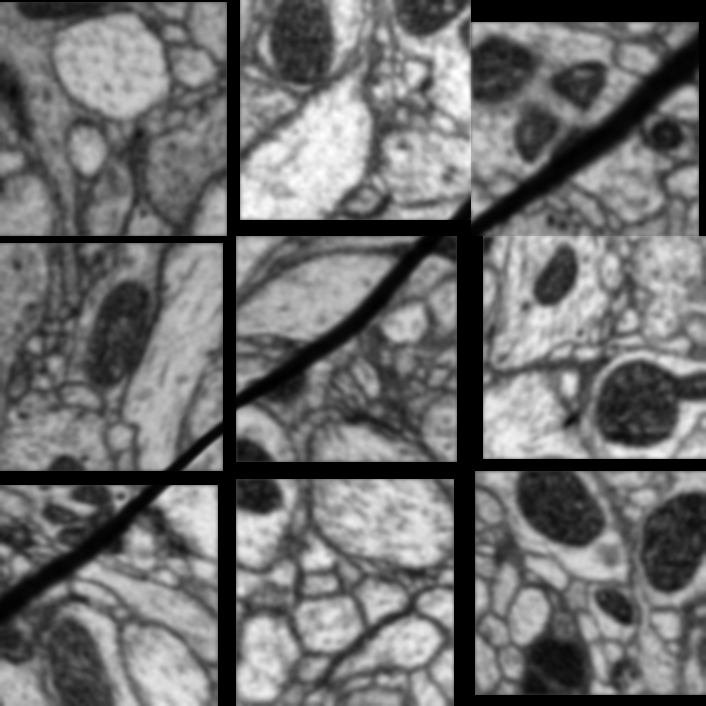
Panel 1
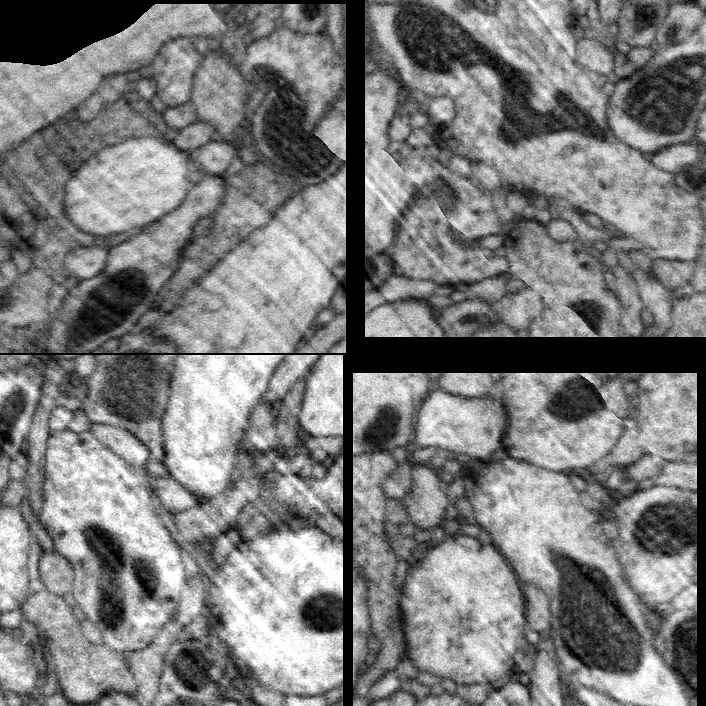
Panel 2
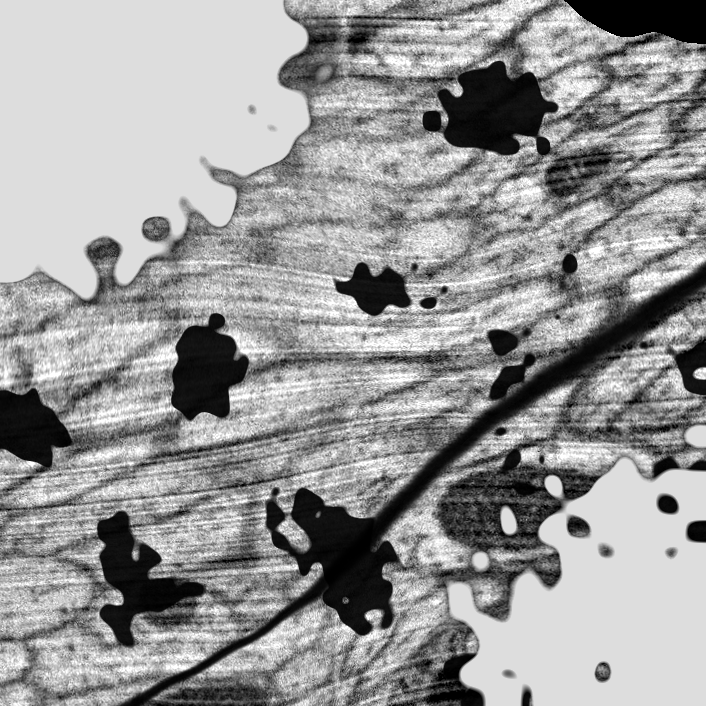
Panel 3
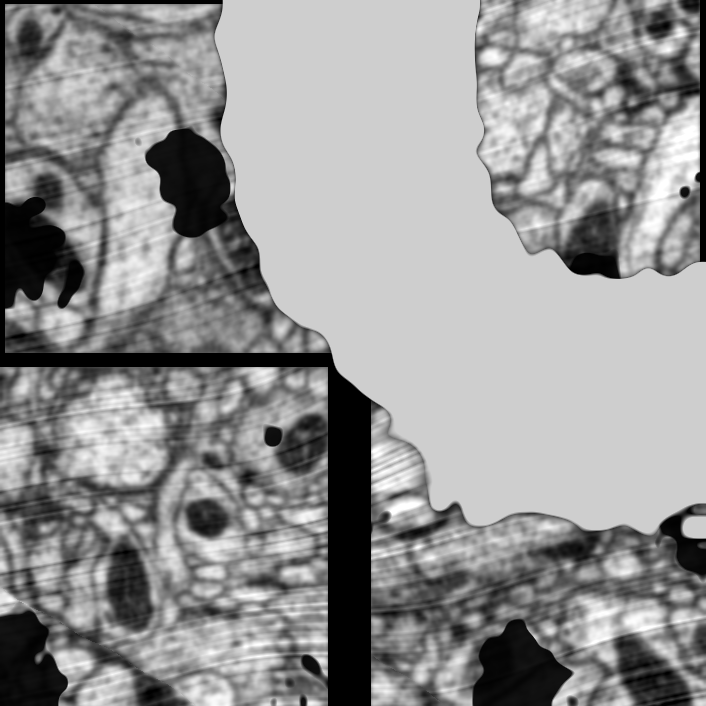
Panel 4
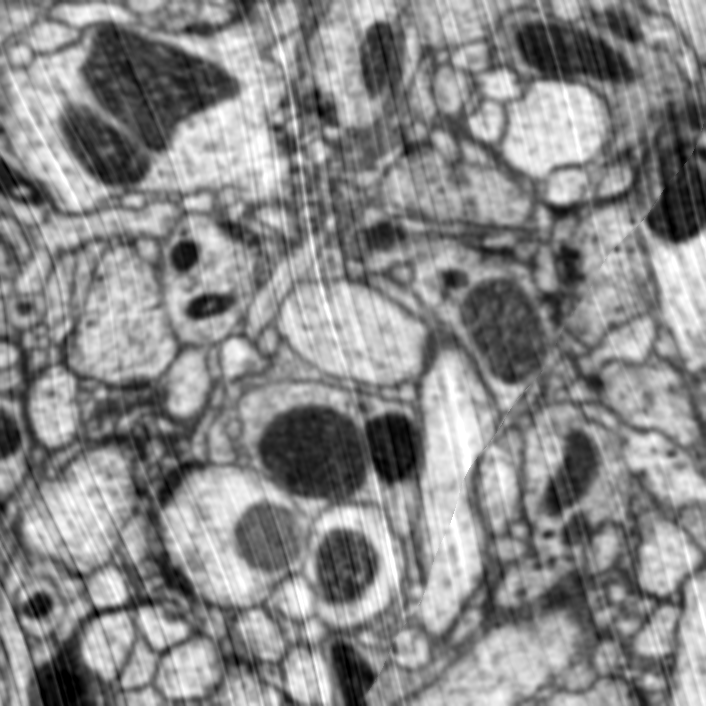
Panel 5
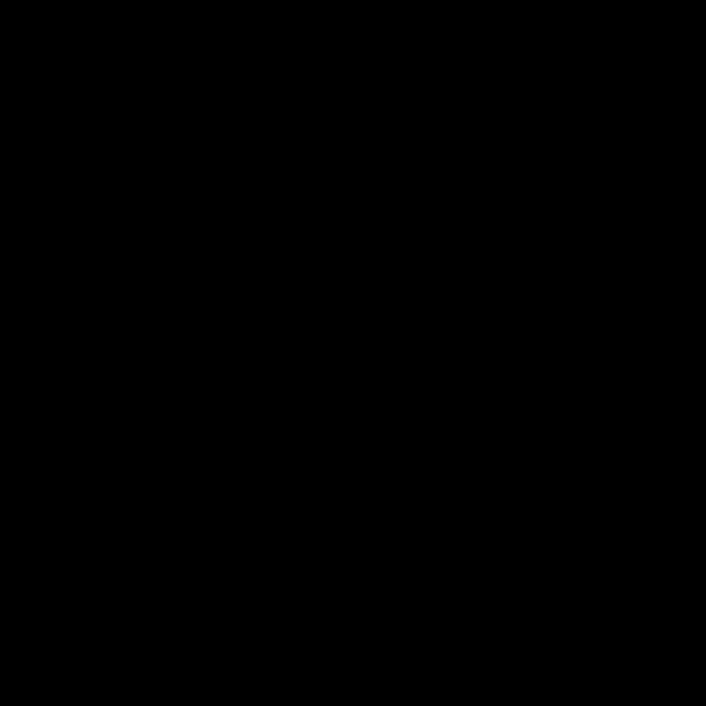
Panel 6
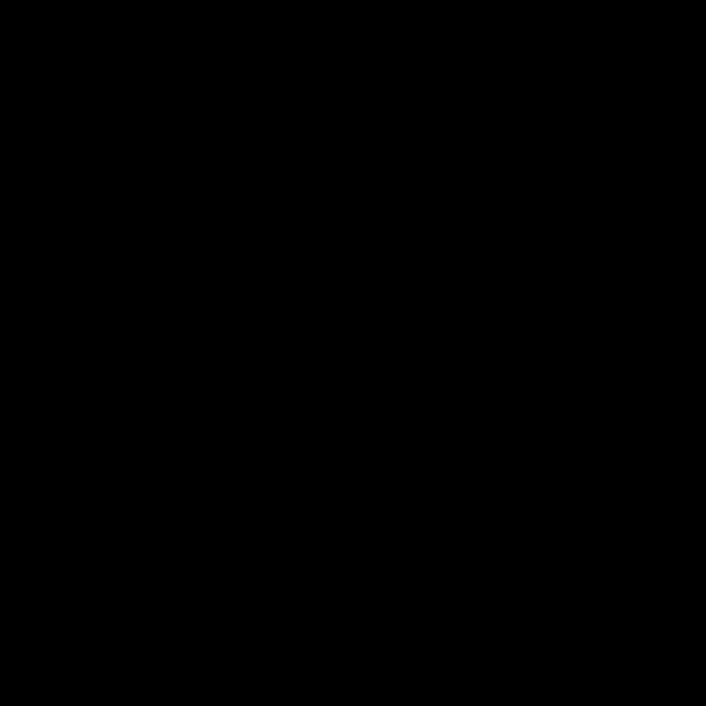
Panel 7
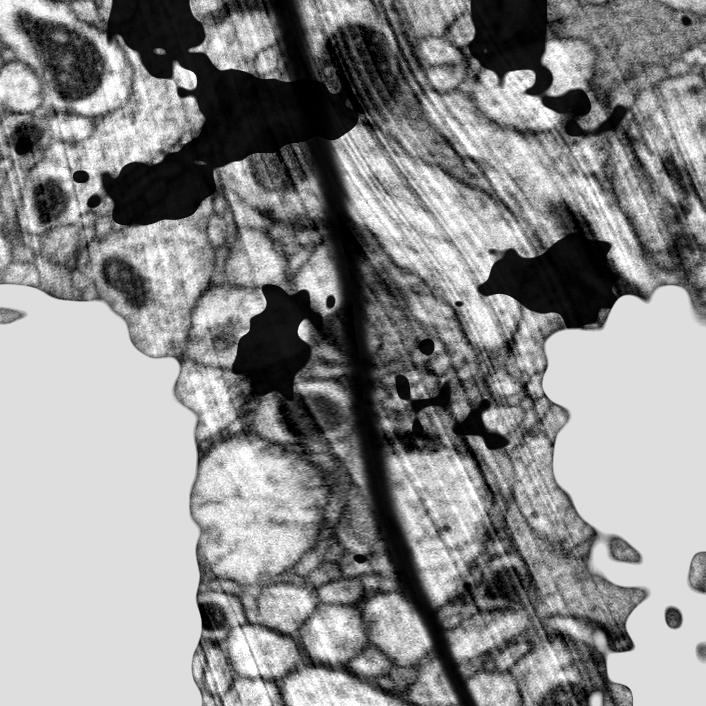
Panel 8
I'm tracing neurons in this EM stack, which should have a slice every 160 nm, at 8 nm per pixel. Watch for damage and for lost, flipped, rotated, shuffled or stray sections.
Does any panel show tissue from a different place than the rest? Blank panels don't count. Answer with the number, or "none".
3

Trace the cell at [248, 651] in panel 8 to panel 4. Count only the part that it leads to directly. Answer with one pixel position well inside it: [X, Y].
[68, 667]

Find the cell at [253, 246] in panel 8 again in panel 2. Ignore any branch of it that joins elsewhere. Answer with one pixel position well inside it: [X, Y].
[470, 379]

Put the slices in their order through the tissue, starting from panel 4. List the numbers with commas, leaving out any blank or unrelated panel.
4, 5, 1, 2, 8

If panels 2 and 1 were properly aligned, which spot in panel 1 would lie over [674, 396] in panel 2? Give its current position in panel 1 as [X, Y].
[668, 288]

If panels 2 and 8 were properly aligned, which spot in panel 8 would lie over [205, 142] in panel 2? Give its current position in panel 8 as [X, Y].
[452, 72]

